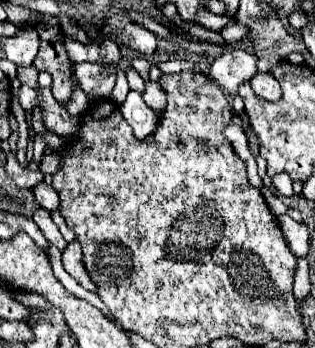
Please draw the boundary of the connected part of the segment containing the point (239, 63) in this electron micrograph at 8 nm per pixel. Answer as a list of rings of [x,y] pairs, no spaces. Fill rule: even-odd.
[[[231,49],[225,55],[219,55],[211,65],[211,79],[217,81],[225,91],[237,95],[237,87],[243,81],[253,79],[257,73],[257,57],[245,49]]]

